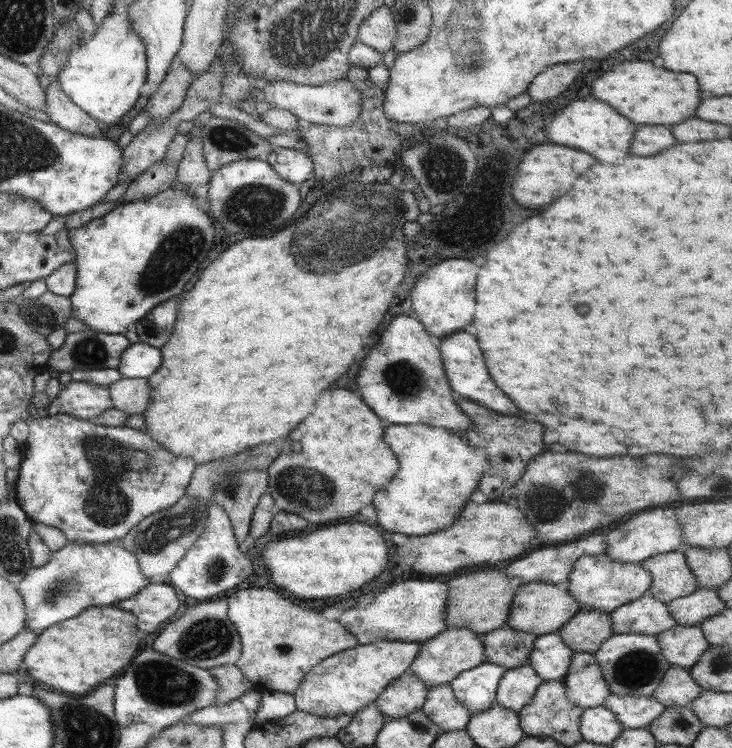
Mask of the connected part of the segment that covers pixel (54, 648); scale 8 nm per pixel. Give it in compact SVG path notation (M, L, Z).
M99 606L83 609L71 620L53 624L37 635L35 644L23 655L25 673L49 688L83 695L89 688L115 676L137 652L135 618L123 610Z

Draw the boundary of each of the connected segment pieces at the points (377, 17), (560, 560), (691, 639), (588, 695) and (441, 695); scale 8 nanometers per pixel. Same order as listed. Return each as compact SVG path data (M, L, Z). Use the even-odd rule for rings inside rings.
M381 5L371 11L357 29L357 42L383 54L391 49L395 39L395 24L391 18L391 8Z
M589 534L579 541L563 546L548 547L531 552L528 556L511 562L503 568L509 577L523 579L523 584L535 582L559 584L567 580L573 562L581 556L595 556L605 550L603 534Z
M672 626L655 635L659 651L670 666L690 669L699 660L708 644L698 626Z
M573 653L567 672L562 679L567 701L581 710L603 705L610 695L609 688L595 657L589 653Z
M446 683L428 688L421 711L441 729L441 732L463 730L469 721L469 711L453 695Z

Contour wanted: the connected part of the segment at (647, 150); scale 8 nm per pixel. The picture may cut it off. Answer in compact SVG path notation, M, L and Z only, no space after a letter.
M643 126L641 130L635 130L635 134L633 134L633 140L629 144L629 154L635 154L635 156L657 154L659 150L667 148L669 144L675 144L675 140L667 128Z

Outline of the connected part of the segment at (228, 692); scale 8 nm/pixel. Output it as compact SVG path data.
M221 665L209 669L209 674L215 678L216 692L213 697L213 706L227 704L237 696L252 689L249 680L239 672L235 665Z

